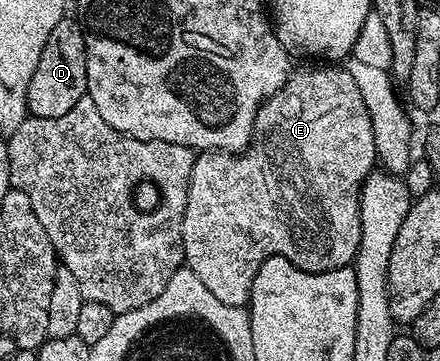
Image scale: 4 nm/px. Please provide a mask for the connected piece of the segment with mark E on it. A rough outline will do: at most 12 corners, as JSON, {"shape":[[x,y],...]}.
{"shape":[[348,68],[290,72],[193,158],[184,264],[248,306],[266,257],[352,266],[378,164]]}

